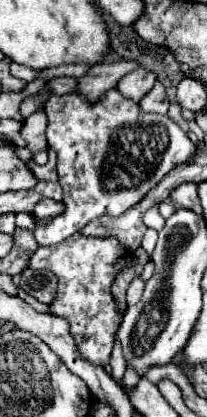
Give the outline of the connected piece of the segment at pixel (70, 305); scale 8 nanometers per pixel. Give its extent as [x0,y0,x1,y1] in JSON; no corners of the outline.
[30,234,132,366]

